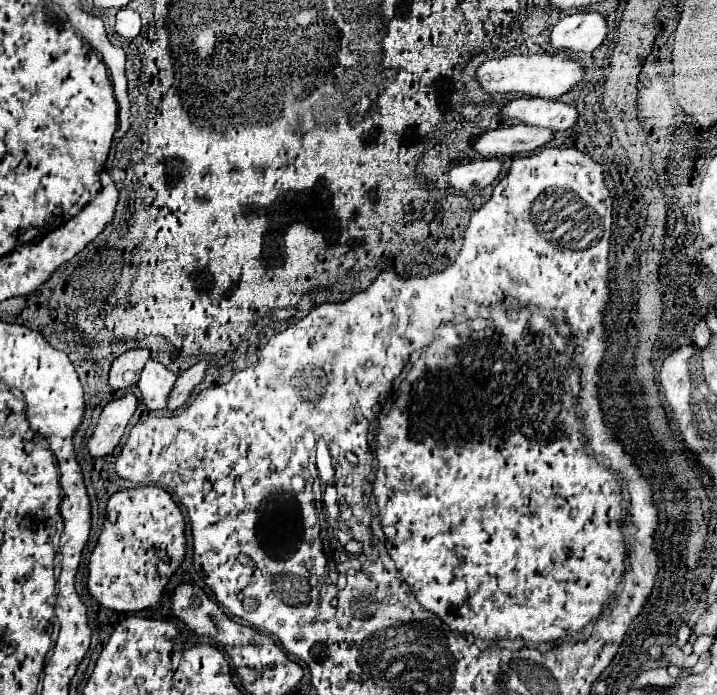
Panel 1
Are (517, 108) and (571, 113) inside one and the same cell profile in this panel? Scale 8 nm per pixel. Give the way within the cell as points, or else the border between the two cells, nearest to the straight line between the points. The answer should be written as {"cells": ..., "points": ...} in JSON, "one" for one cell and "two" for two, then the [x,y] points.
{"cells":"one","points":[[544,114]]}

